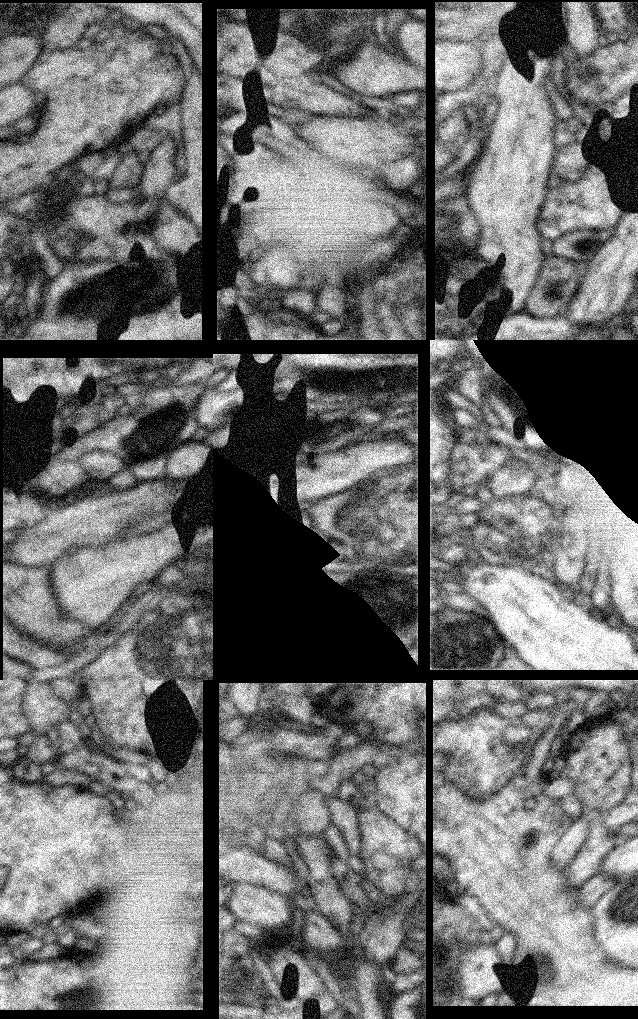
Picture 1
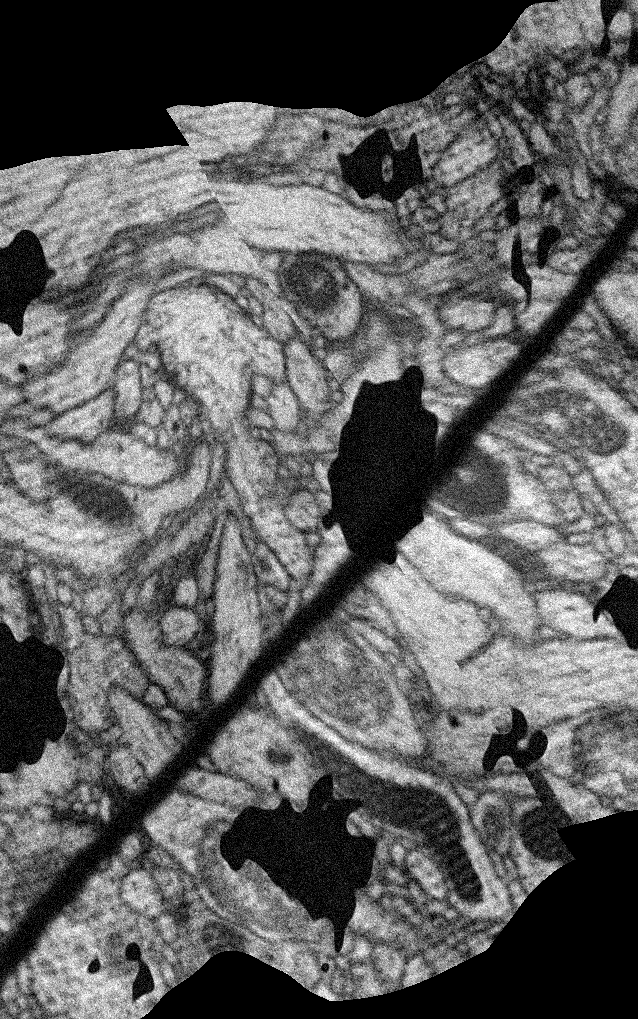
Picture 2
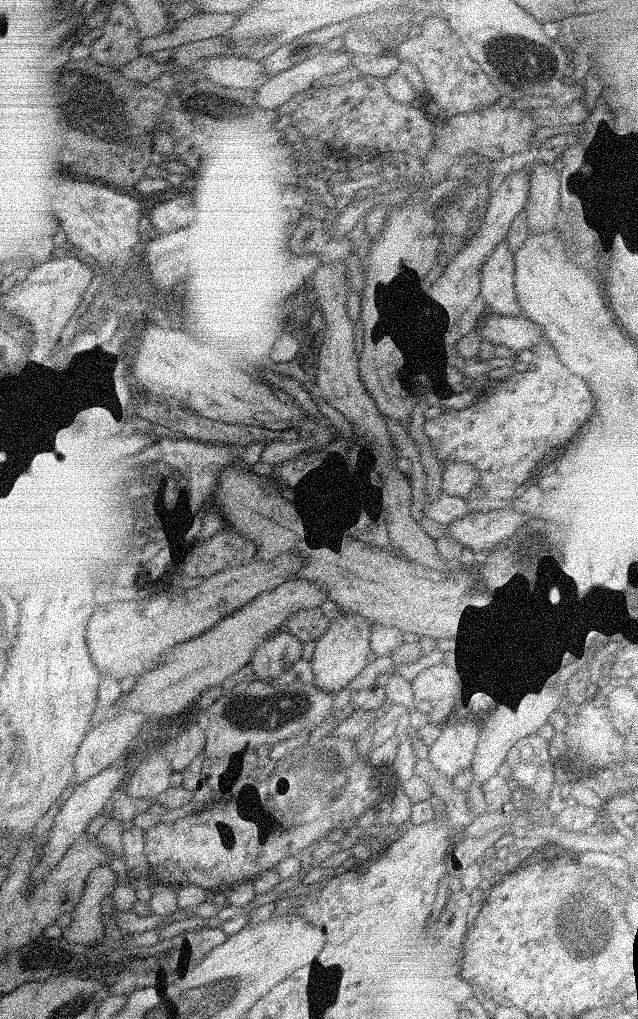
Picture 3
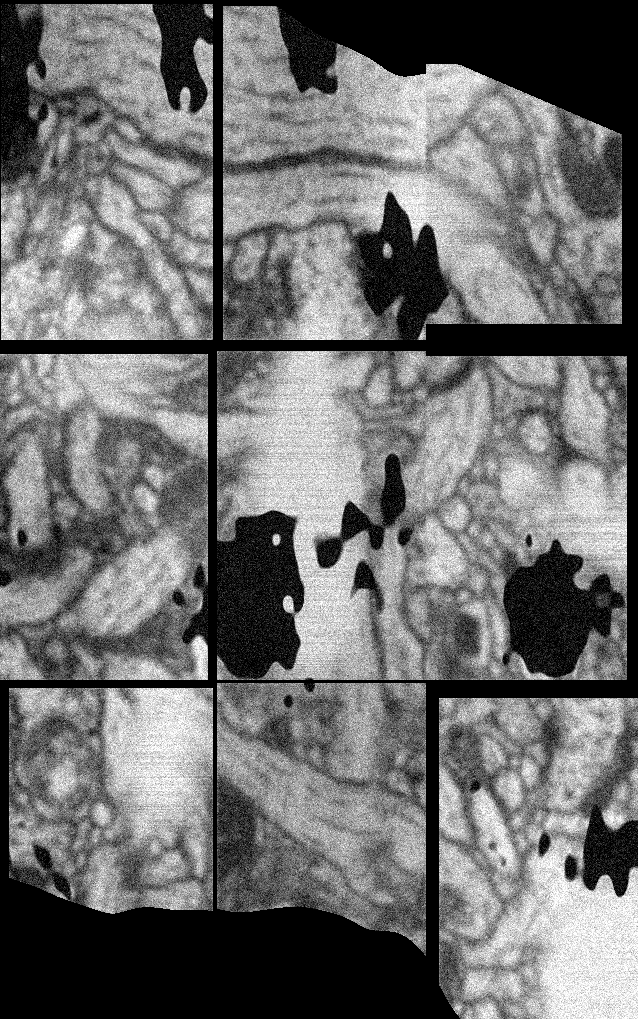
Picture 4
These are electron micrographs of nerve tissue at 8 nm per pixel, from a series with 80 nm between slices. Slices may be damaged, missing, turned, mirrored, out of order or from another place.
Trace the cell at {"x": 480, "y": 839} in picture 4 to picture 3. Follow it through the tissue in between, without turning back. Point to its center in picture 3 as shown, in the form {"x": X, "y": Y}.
{"x": 84, "y": 806}

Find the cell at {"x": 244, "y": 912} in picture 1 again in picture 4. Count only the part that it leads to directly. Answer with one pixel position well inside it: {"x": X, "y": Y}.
{"x": 583, "y": 486}

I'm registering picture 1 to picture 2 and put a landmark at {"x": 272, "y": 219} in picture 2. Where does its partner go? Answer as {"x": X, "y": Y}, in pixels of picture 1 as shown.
{"x": 545, "y": 632}

